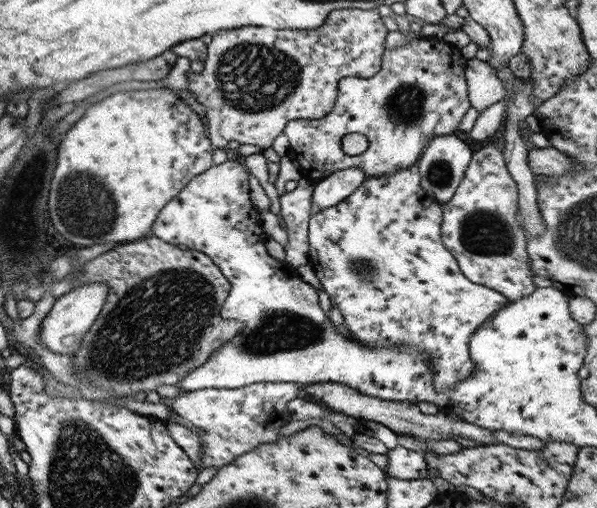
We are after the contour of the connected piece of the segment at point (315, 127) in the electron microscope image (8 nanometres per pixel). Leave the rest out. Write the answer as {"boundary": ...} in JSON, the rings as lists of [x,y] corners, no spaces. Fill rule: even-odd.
{"boundary":[[[418,37],[409,40],[407,44],[403,44],[403,46],[399,46],[399,48],[384,50],[379,70],[373,76],[370,76],[370,78],[357,80],[354,77],[346,77],[339,80],[336,89],[336,99],[334,100],[332,108],[326,115],[323,115],[321,118],[311,120],[293,119],[285,124],[283,134],[287,136],[289,148],[293,150],[293,152],[296,152],[296,154],[293,154],[293,158],[295,158],[295,162],[299,166],[297,172],[298,177],[305,178],[305,180],[309,180],[314,185],[321,179],[324,179],[326,176],[329,176],[339,170],[345,170],[345,168],[359,168],[359,170],[365,174],[366,178],[381,178],[381,176],[391,176],[391,174],[395,174],[397,170],[403,170],[403,168],[407,168],[407,166],[416,164],[416,160],[419,156],[421,156],[421,152],[423,148],[425,148],[427,142],[435,136],[454,133],[457,130],[459,121],[463,119],[465,111],[471,108],[471,104],[467,98],[467,88],[464,80],[465,63],[466,59],[461,56],[459,49],[445,43],[442,38],[436,40],[435,38]],[[351,133],[363,134],[363,136],[367,138],[368,145],[365,152],[361,152],[361,154],[357,154],[357,156],[347,156],[345,153],[341,152],[341,138],[343,138],[345,134]]]}

